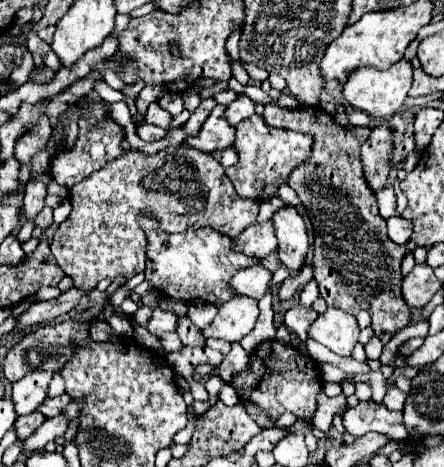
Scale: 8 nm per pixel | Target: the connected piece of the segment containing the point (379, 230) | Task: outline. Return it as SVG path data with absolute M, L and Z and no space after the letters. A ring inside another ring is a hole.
M268 103L264 111L264 123L268 127L276 129L290 129L312 135L312 155L308 157L308 163L302 163L292 171L288 177L288 185L298 193L310 221L314 227L314 279L320 287L320 297L328 303L328 307L336 307L344 313L358 313L360 309L366 309L372 315L372 327L376 337L382 339L382 343L388 343L388 339L410 321L410 307L404 303L400 295L402 287L402 275L400 275L400 263L406 255L404 245L396 245L386 235L386 221L378 213L378 201L376 195L368 189L362 173L360 163L360 147L368 139L370 129L368 127L354 127L346 129L334 121L334 117L318 107L296 107L296 109L282 109L278 105Z

